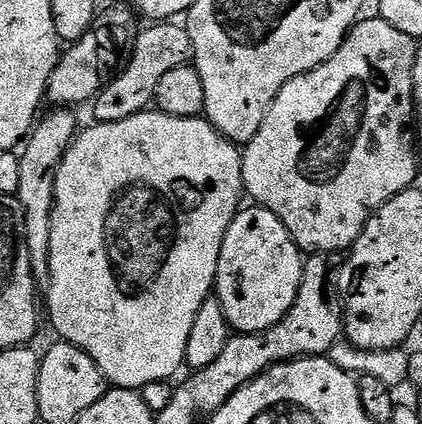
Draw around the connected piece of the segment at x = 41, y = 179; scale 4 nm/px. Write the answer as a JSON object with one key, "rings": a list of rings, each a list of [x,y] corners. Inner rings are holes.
{"rings":[[[55,110],[45,121],[34,127],[24,145],[25,152],[21,156],[19,166],[19,190],[16,197],[25,215],[25,237],[27,250],[31,258],[33,279],[38,285],[49,283],[49,251],[51,250],[51,218],[53,217],[53,203],[55,202],[55,182],[57,181],[57,167],[65,157],[65,152],[73,145],[78,135],[77,120],[69,110]]]}

